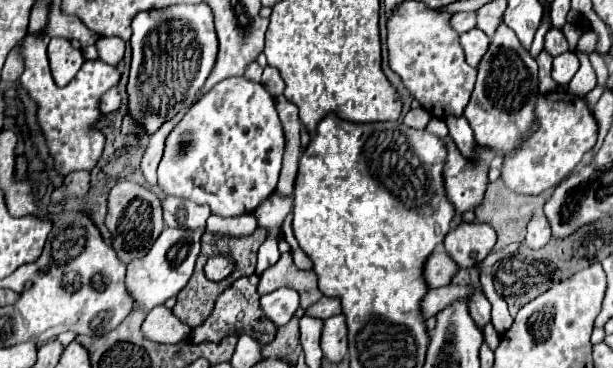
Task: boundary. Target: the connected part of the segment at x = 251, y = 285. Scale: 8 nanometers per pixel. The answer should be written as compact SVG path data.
M252 274L252 276L238 278L230 288L226 288L220 294L210 318L192 332L192 342L220 342L226 334L232 334L232 332L250 334L260 344L270 342L276 336L276 326L264 316L264 312L260 308L260 294L256 290L258 288L258 280L260 278L256 274Z

